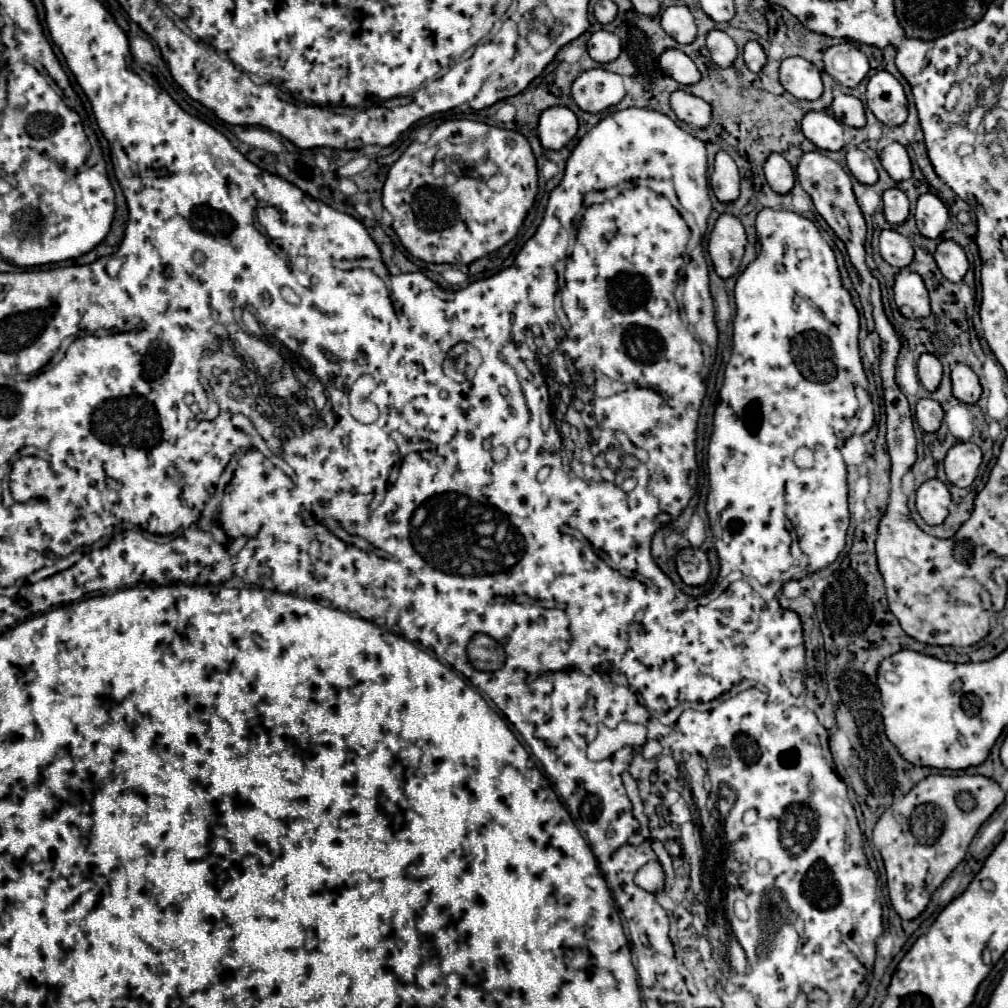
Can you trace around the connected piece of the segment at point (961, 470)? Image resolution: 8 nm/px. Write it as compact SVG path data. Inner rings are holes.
M958 442L946 454L944 464L948 482L958 488L968 488L982 464L982 452L974 442Z

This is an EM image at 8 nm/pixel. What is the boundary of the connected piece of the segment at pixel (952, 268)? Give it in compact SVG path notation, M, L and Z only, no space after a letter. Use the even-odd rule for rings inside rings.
M944 240L938 250L936 250L936 262L940 272L944 274L946 280L950 282L962 282L964 274L968 272L968 258L964 254L964 250L952 242L952 240Z

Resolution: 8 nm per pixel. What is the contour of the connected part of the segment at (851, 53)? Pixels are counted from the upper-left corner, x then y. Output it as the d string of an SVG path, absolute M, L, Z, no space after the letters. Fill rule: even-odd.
M850 42L834 44L824 52L826 72L846 88L856 88L868 74L868 58Z

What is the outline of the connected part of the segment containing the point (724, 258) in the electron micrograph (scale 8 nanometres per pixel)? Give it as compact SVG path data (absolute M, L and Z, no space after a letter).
M722 214L716 220L708 242L708 254L712 258L716 274L724 280L734 276L740 268L744 250L746 250L744 226L740 224L738 218Z

